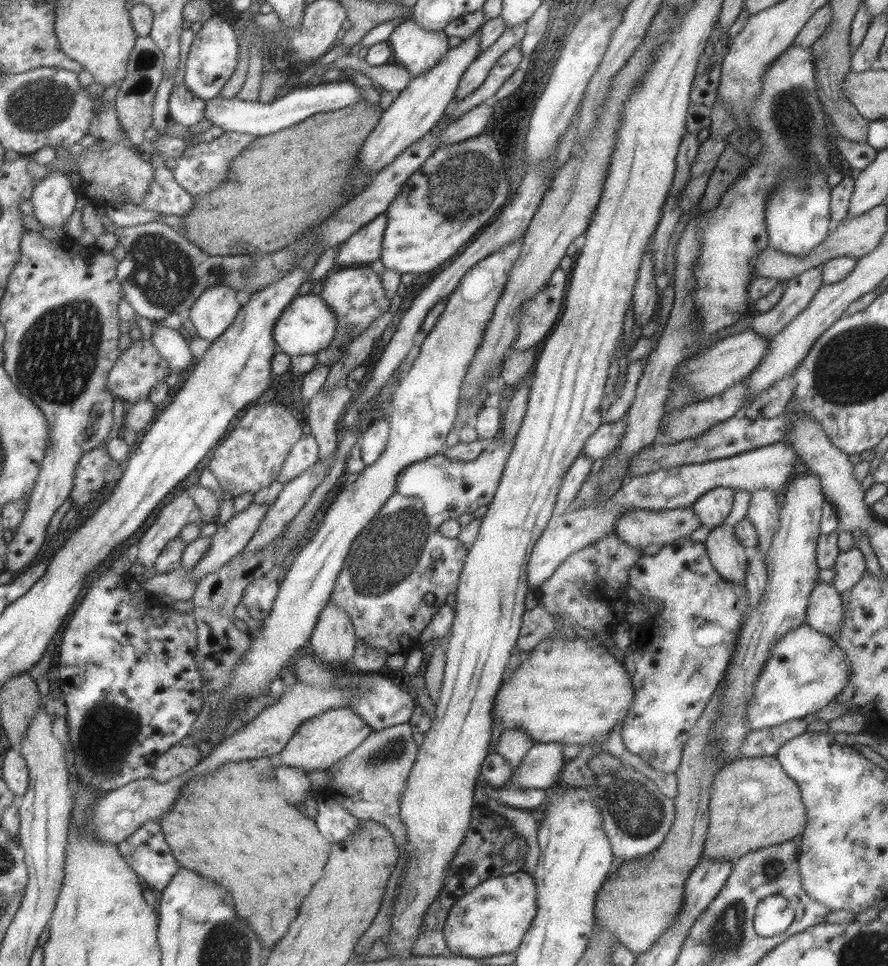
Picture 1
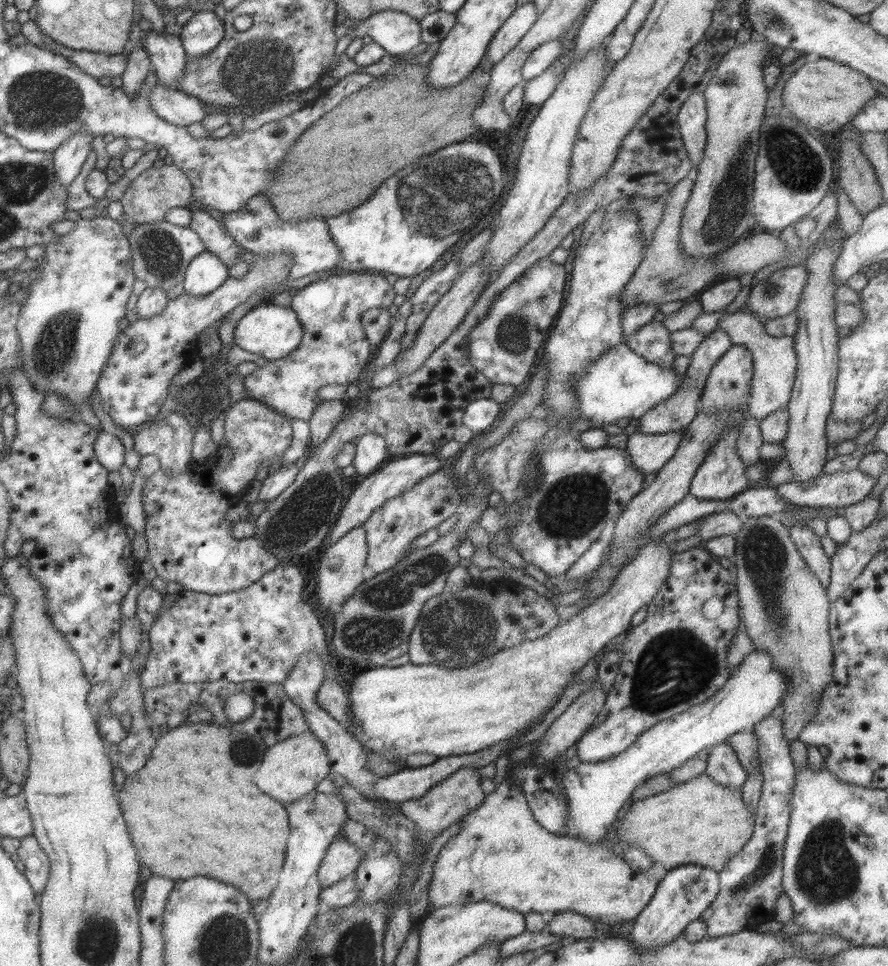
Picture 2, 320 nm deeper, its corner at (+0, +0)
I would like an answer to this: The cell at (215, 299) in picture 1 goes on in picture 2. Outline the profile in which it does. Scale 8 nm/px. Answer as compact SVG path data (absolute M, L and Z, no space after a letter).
M203 249L191 258L184 270L184 292L196 297L208 295L228 277L227 270L214 254Z

